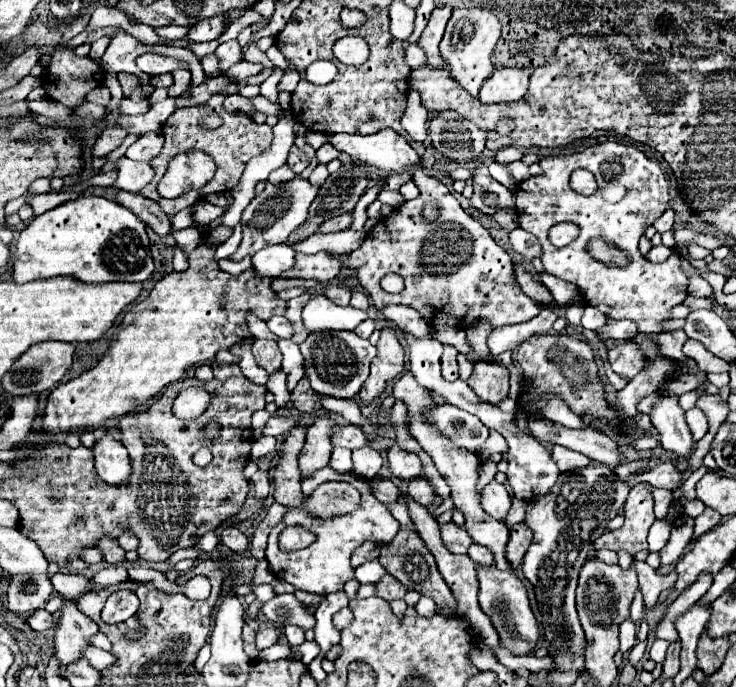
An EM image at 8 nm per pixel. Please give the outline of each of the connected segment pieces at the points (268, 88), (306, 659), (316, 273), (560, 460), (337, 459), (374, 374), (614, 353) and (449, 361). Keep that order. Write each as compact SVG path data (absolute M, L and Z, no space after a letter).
M267 57L267 67L274 68L274 72L260 85L260 93L271 102L278 102L278 83L283 75L280 68L276 68Z
M314 630L313 633L307 633L306 640L302 645L300 646L290 646L291 650L293 652L299 652L301 654L301 661L309 665L311 661L319 654L320 648L318 644L314 641Z
M319 252L313 256L307 254L297 254L295 256L295 266L285 270L279 278L305 278L305 280L319 280L323 284L327 284L329 280L337 278L341 274L341 260L327 254L327 252Z
M553 445L552 458L555 458L555 464L559 466L561 472L575 472L579 468L591 466L591 464L599 464L592 461L587 456L578 452L572 451L560 445Z
M333 448L329 466L331 466L335 472L351 472L351 470L353 470L351 450L349 450L349 448Z
M391 328L383 330L377 342L377 356L371 362L371 374L359 392L361 404L369 406L375 398L379 398L385 392L387 384L393 382L403 372L403 362L405 352L399 344L397 334Z
M625 342L609 350L609 364L613 370L619 370L621 376L627 376L631 380L641 368L645 368L647 360L639 352L637 344Z
M445 346L443 358L441 358L441 372L447 382L455 382L459 378L459 366L457 366L457 350L453 346Z

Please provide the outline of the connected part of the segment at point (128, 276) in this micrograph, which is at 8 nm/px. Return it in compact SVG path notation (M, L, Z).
M89 194L37 216L21 230L13 262L13 282L25 284L55 276L69 276L85 284L145 282L153 268L145 224L125 206Z

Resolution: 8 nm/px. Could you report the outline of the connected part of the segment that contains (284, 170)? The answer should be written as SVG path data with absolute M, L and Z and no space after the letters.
M283 164L281 168L277 168L271 176L269 176L269 182L273 182L273 184L283 184L283 182L287 182L287 180L291 180L295 174Z

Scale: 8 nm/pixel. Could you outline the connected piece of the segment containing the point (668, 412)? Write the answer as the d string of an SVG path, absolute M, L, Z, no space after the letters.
M661 394L657 404L649 412L651 424L659 430L661 446L677 456L685 456L693 450L693 436L685 422L685 412L679 406L679 396Z

